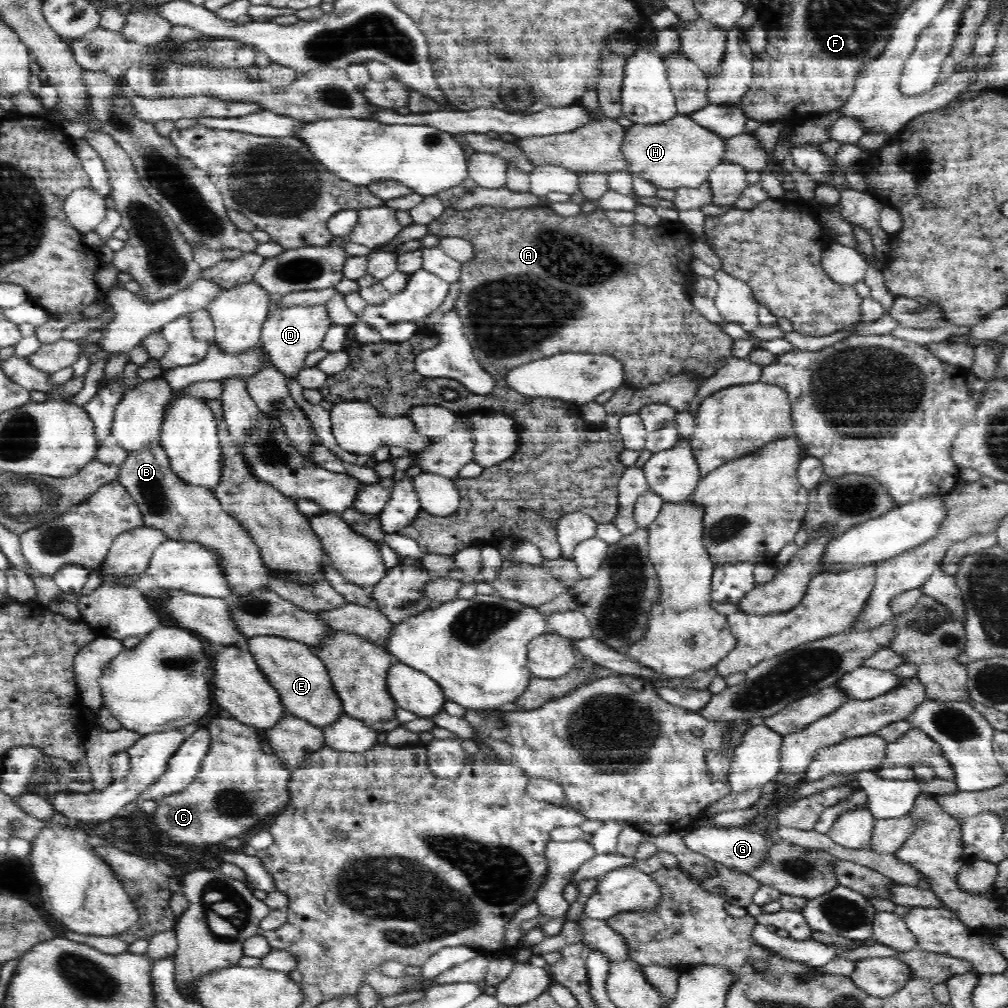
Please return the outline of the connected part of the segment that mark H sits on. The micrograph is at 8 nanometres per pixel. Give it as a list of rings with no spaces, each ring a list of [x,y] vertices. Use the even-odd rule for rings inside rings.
[[[678,113],[660,124],[633,124],[626,131],[621,153],[625,158],[626,169],[633,177],[650,181],[658,189],[691,189],[703,185],[708,180],[710,171],[724,161],[725,140],[726,138],[696,124],[689,115]]]

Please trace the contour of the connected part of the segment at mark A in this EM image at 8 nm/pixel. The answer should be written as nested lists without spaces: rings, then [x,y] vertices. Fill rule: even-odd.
[[[548,206],[529,207],[520,209],[508,209],[501,207],[474,207],[466,211],[458,211],[446,208],[445,212],[437,220],[429,222],[429,234],[437,236],[439,239],[454,236],[462,238],[473,245],[474,253],[470,262],[463,264],[460,276],[460,293],[455,302],[455,309],[463,322],[465,338],[472,344],[472,352],[480,366],[488,374],[508,374],[508,370],[522,366],[532,360],[548,358],[554,354],[564,352],[590,352],[594,354],[610,354],[619,361],[623,361],[624,378],[627,386],[635,389],[643,389],[650,385],[659,385],[660,382],[668,381],[676,376],[688,376],[690,380],[699,378],[710,378],[723,362],[732,356],[735,340],[724,333],[720,326],[710,322],[708,318],[702,317],[700,310],[696,310],[692,304],[691,293],[692,281],[695,277],[693,263],[696,257],[690,250],[690,244],[686,244],[686,238],[691,238],[691,234],[686,227],[676,221],[676,234],[668,234],[666,230],[660,232],[658,227],[644,227],[642,224],[632,222],[627,225],[614,225],[606,215],[606,212],[598,208],[590,214],[579,213],[572,217],[562,217]],[[676,236],[676,260],[674,260],[674,246],[670,250],[670,242]]]

